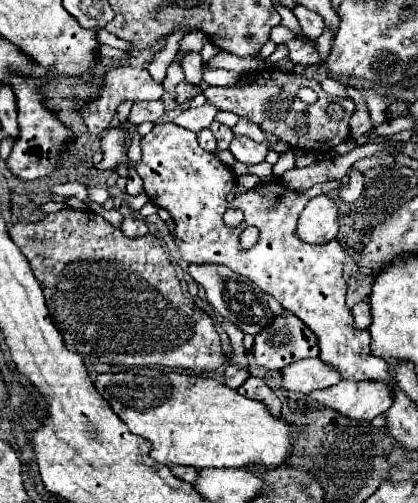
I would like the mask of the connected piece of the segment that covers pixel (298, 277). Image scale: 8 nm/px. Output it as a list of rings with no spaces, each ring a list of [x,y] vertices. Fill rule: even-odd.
[[[173,122],[158,124],[151,132],[149,132],[149,134],[142,137],[140,146],[143,158],[141,157],[141,162],[137,162],[135,170],[137,170],[137,174],[139,174],[143,182],[145,182],[145,194],[151,198],[151,202],[171,212],[173,222],[175,222],[175,238],[179,240],[179,244],[177,244],[177,246],[179,246],[181,256],[183,256],[183,260],[185,260],[185,262],[189,262],[189,264],[223,264],[223,266],[231,268],[233,272],[237,272],[237,274],[241,274],[241,276],[249,278],[251,282],[255,282],[261,290],[269,292],[273,298],[277,298],[277,300],[281,302],[281,306],[283,306],[285,310],[293,312],[297,318],[301,318],[301,320],[303,320],[303,322],[313,330],[313,334],[315,334],[315,336],[317,336],[317,340],[319,340],[319,350],[321,350],[319,358],[321,358],[325,364],[335,366],[335,368],[343,374],[343,378],[345,378],[345,380],[367,380],[367,378],[369,378],[369,380],[391,380],[391,382],[395,384],[393,376],[391,376],[391,374],[389,374],[389,370],[387,370],[387,362],[385,362],[383,358],[377,358],[375,354],[371,354],[371,346],[369,346],[369,344],[371,344],[371,340],[369,340],[369,332],[367,332],[367,330],[355,330],[355,320],[351,318],[351,310],[349,310],[349,308],[347,308],[347,304],[345,304],[345,280],[343,280],[345,250],[341,248],[341,244],[333,238],[331,242],[325,242],[323,246],[311,246],[309,242],[299,240],[299,238],[297,238],[297,234],[295,234],[295,230],[297,230],[297,218],[299,218],[301,210],[305,208],[305,204],[307,204],[313,196],[317,196],[317,194],[329,194],[331,190],[339,190],[339,186],[343,186],[343,182],[341,182],[341,180],[327,180],[327,182],[321,182],[321,184],[311,186],[309,190],[295,192],[295,190],[287,188],[287,186],[283,184],[283,180],[275,178],[275,180],[271,180],[271,182],[263,182],[263,184],[259,184],[259,186],[255,186],[255,188],[251,188],[251,190],[247,190],[247,192],[237,192],[237,194],[235,194],[235,198],[233,198],[233,200],[229,200],[229,194],[231,194],[231,192],[235,192],[235,188],[237,188],[237,178],[235,178],[235,174],[233,174],[233,170],[231,170],[229,166],[225,166],[225,164],[223,164],[223,162],[221,162],[213,152],[207,152],[207,150],[199,148],[199,144],[197,144],[197,134],[195,134],[195,132],[191,132],[191,130],[187,130],[187,128],[181,128],[181,126],[173,124]],[[229,208],[237,208],[237,210],[241,210],[241,212],[245,214],[243,222],[241,222],[237,228],[229,228],[229,226],[225,226],[225,222],[223,222],[223,214],[225,214],[225,210],[229,210]],[[249,224],[259,228],[259,240],[257,240],[257,244],[255,244],[251,250],[247,250],[247,252],[239,252],[239,244],[237,244],[239,234],[241,234],[241,232],[245,230],[245,226],[249,226]]]

